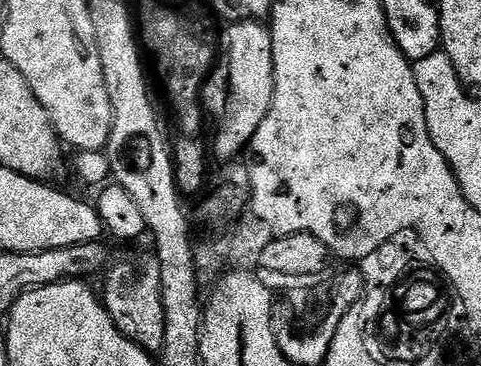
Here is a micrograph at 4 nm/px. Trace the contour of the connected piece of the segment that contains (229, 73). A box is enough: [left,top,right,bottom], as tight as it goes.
[211,20,275,160]

